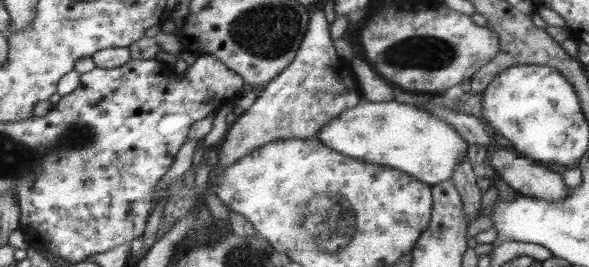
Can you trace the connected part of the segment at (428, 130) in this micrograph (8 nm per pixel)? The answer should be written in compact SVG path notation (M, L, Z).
M362 99L355 107L345 109L320 127L316 137L324 146L347 154L347 157L398 169L400 172L410 174L411 177L418 178L419 182L431 188L448 181L454 175L454 170L460 161L466 159L468 148L468 143L446 122L417 106L395 103L395 101L368 102Z

